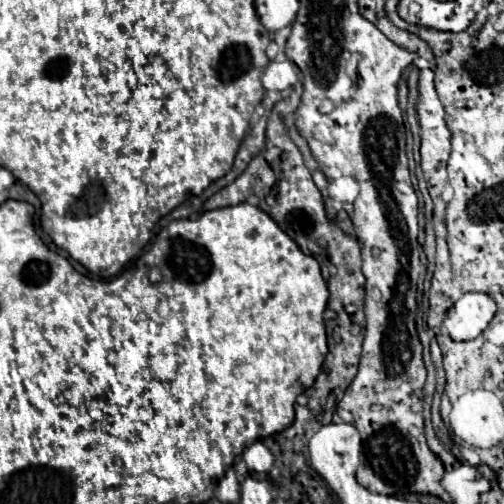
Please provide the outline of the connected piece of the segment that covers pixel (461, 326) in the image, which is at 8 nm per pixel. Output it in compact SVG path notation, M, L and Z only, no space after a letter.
M464 293L444 315L442 325L454 341L478 337L496 313L496 303L486 293Z

